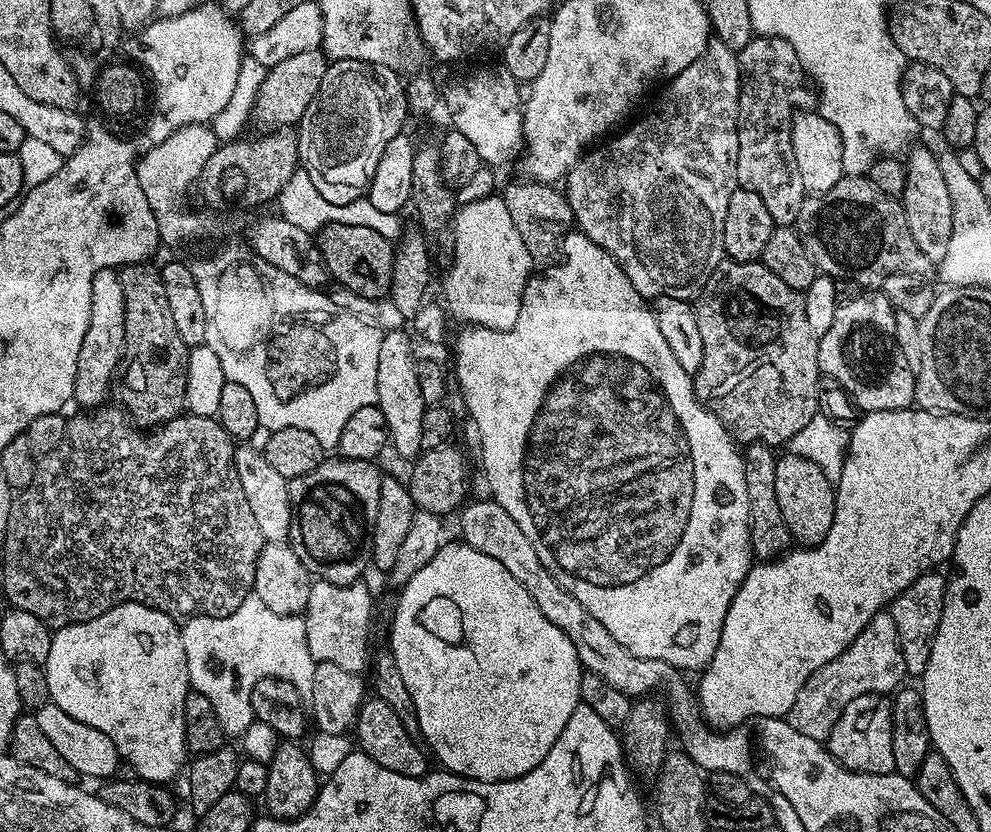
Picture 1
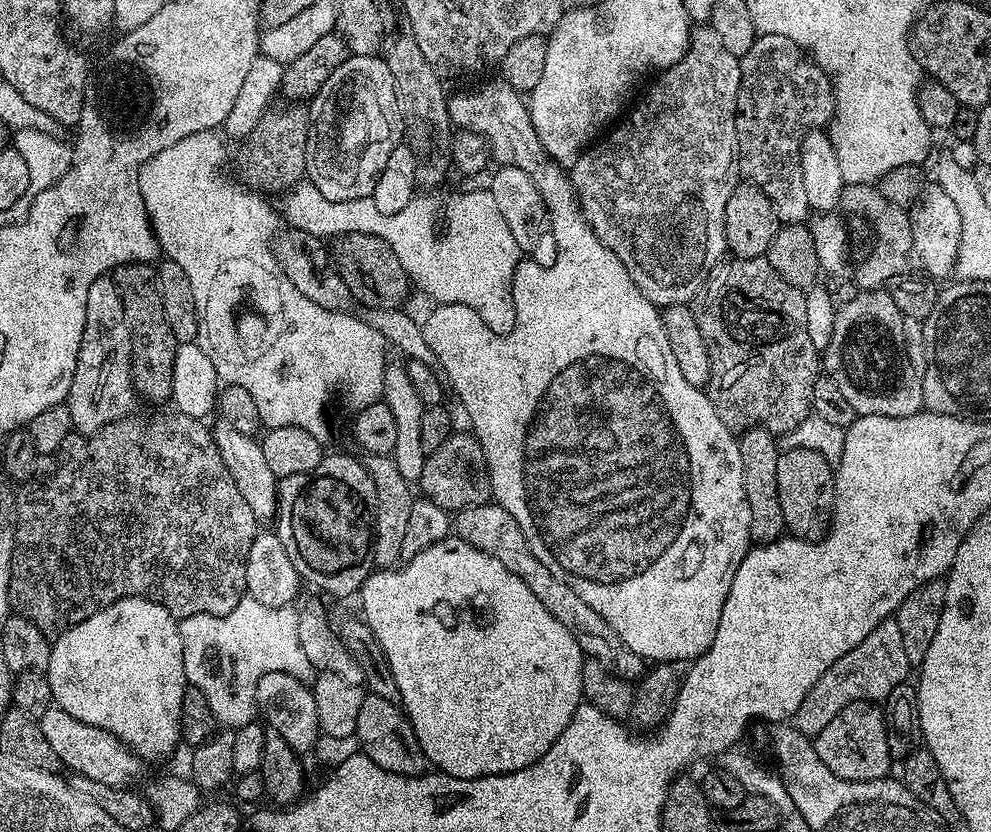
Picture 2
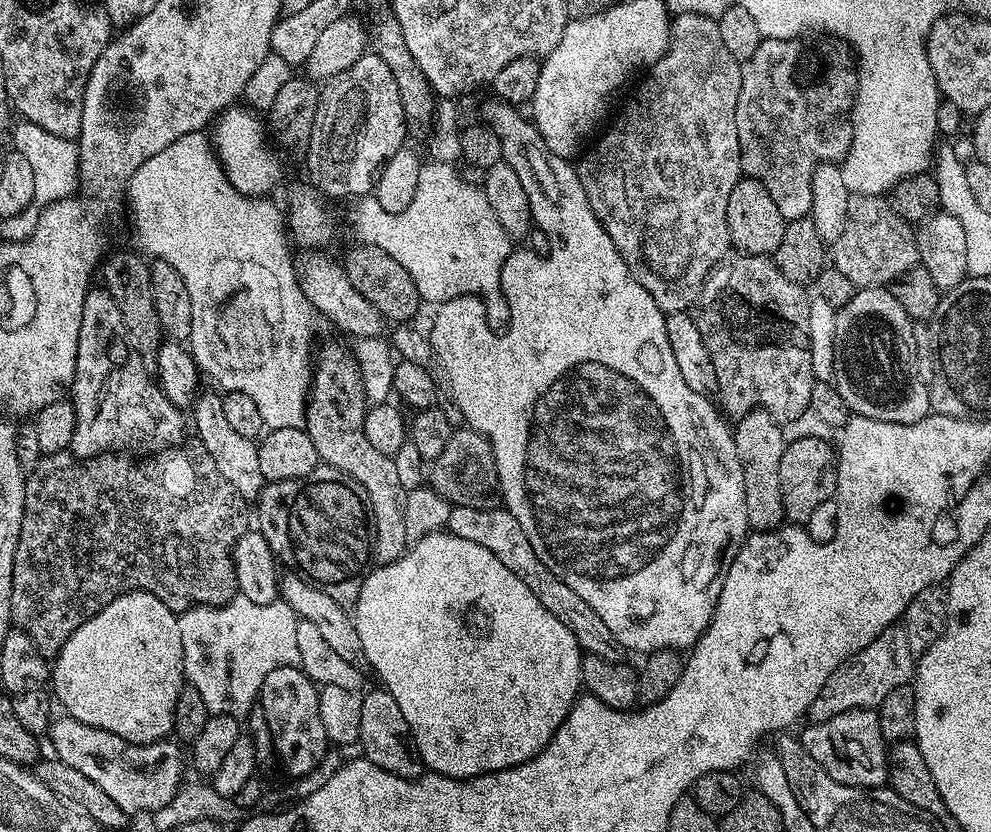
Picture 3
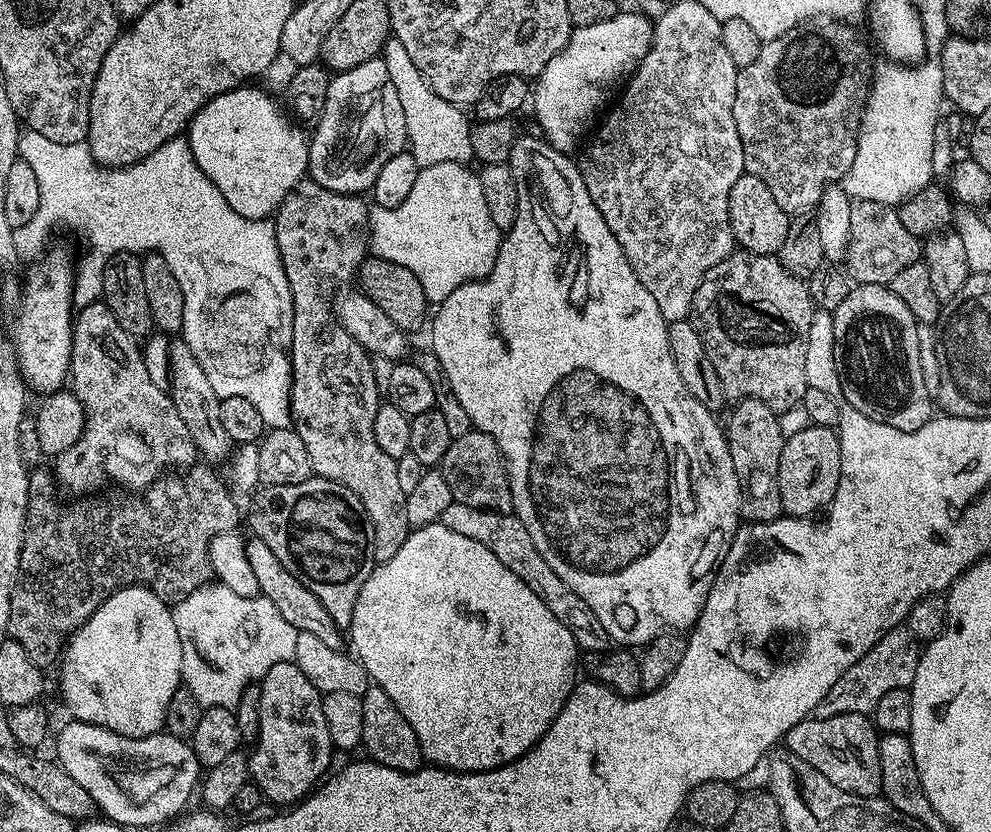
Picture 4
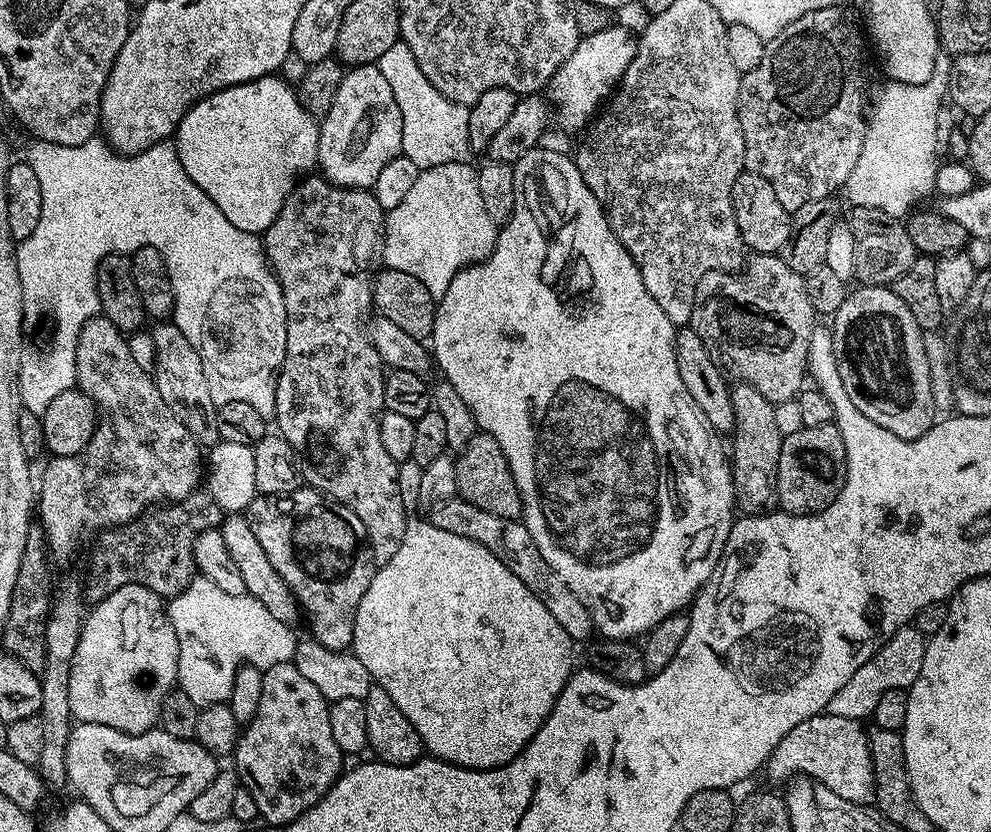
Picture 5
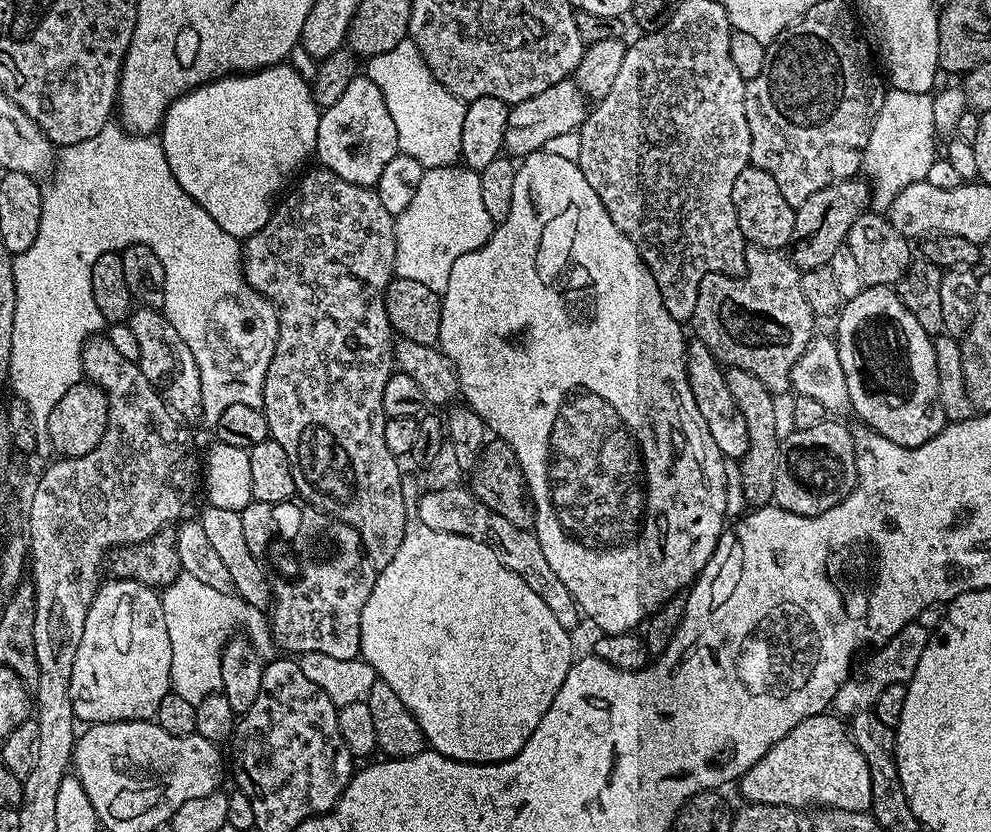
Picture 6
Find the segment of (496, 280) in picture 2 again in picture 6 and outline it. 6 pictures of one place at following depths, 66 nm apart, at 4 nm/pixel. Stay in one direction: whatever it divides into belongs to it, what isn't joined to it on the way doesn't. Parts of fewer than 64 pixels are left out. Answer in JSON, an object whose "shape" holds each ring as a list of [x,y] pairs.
{"shape":[[[449,166],[446,168],[425,168],[422,182],[414,190],[414,198],[401,212],[395,213],[396,226],[396,276],[414,278],[414,282],[422,282],[422,286],[430,286],[430,290],[443,293],[446,282],[450,278],[450,266],[462,258],[462,254],[470,254],[478,250],[492,236],[494,221],[486,206],[482,203],[482,182],[480,173],[473,168]]]}

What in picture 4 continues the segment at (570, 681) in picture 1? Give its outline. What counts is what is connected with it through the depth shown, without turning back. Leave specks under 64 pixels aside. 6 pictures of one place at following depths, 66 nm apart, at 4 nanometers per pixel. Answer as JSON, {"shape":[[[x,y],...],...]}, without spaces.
{"shape":[[[438,522],[425,524],[422,530],[409,533],[394,558],[377,563],[373,568],[370,578],[366,578],[358,594],[358,602],[354,602],[350,635],[351,651],[367,670],[369,681],[375,687],[386,690],[386,694],[390,694],[390,702],[394,702],[394,706],[402,710],[402,718],[410,722],[410,730],[414,730],[418,738],[425,761],[429,765],[453,772],[489,772],[512,764],[519,756],[525,756],[540,741],[542,734],[548,732],[548,727],[558,718],[558,714],[566,706],[566,698],[570,698],[572,689],[578,683],[576,639],[566,626],[562,626],[562,622],[558,622],[558,618],[554,618],[550,606],[546,606],[546,602],[542,602],[542,598],[538,598],[538,594],[534,594],[534,590],[530,590],[530,586],[522,582],[522,578],[518,578],[514,570],[502,566],[502,562],[498,562],[495,554],[482,546],[482,542],[454,534],[454,530],[446,530],[446,526]]]}

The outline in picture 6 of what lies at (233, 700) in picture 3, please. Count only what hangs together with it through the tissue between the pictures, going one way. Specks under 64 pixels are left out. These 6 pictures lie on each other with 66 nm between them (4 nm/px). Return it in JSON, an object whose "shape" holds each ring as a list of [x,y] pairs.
{"shape":[[[177,576],[173,584],[160,592],[160,601],[166,618],[166,634],[170,636],[170,678],[173,680],[171,691],[182,694],[182,698],[186,698],[186,702],[191,704],[200,704],[202,698],[221,691],[223,650],[236,632],[235,628],[244,628],[243,635],[257,650],[264,650],[268,643],[273,643],[269,617],[261,609],[250,606],[241,596],[232,592],[214,590],[214,586],[206,586],[206,582],[198,582],[198,578],[193,576]]]}

